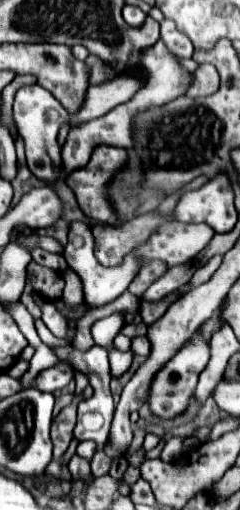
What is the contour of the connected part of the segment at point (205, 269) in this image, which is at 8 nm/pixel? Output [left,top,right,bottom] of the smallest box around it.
[187,256,223,290]

